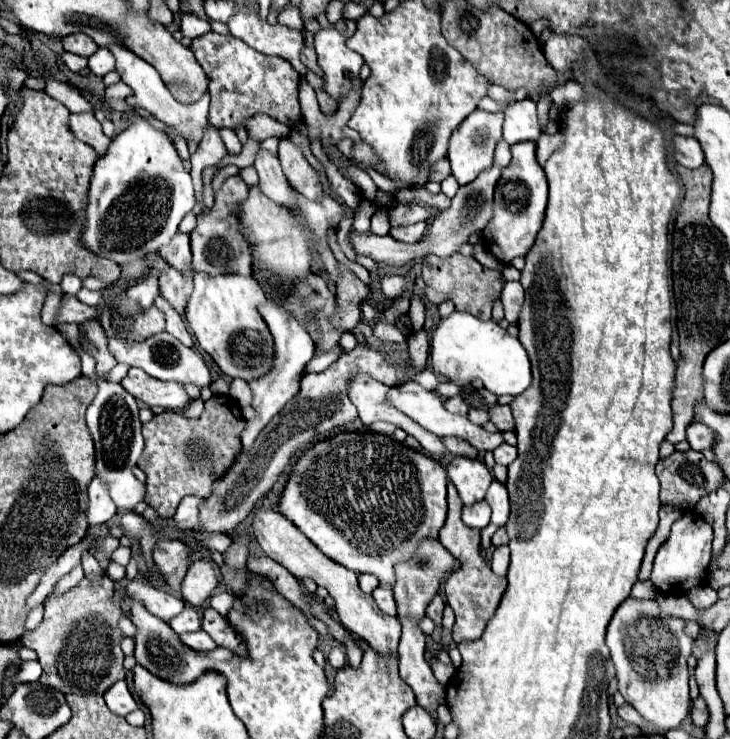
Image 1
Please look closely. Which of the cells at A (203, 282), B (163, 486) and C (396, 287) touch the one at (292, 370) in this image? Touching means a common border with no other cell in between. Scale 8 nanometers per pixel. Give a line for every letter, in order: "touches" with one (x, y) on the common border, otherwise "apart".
A: touches (272, 338)
B: touches (240, 433)
C: apart

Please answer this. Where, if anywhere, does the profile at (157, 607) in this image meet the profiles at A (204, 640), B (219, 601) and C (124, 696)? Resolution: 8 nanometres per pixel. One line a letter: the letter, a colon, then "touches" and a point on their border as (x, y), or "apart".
A: apart
B: apart
C: apart

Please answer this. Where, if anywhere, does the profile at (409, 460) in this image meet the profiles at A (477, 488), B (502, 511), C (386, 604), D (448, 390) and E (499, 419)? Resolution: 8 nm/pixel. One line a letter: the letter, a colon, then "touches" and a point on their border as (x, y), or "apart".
A: touches (446, 475)
B: apart
C: touches (385, 587)
D: apart
E: apart

